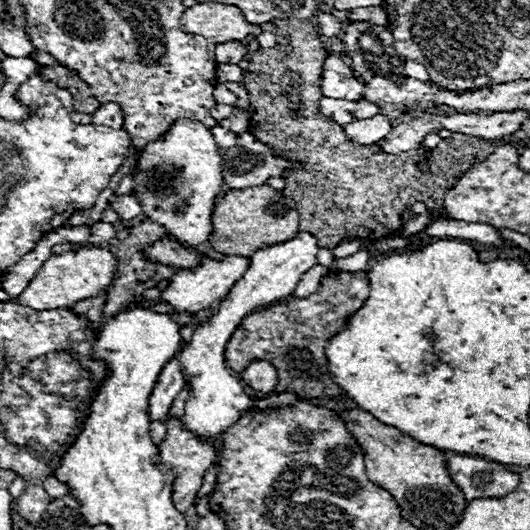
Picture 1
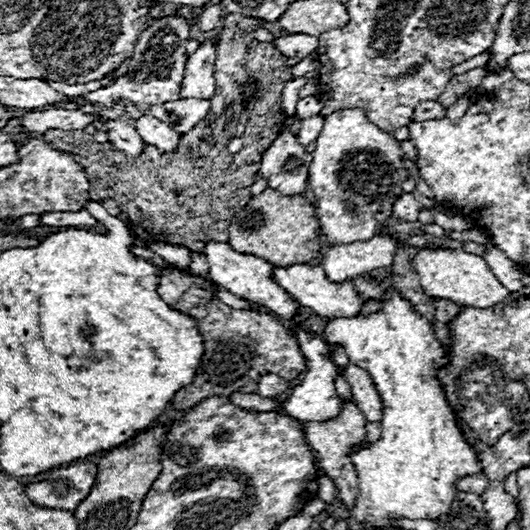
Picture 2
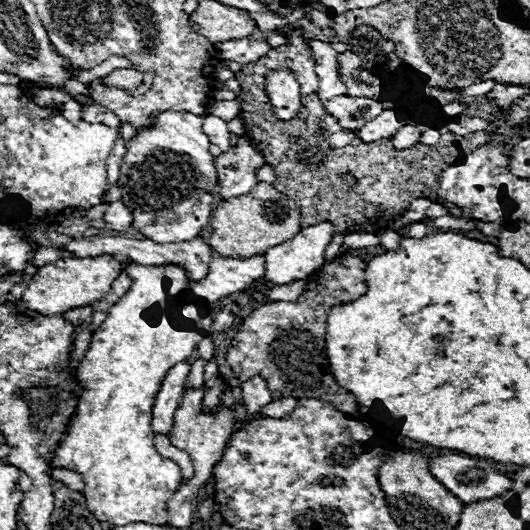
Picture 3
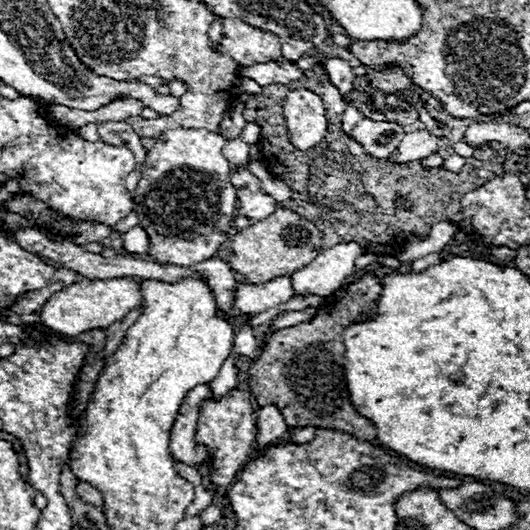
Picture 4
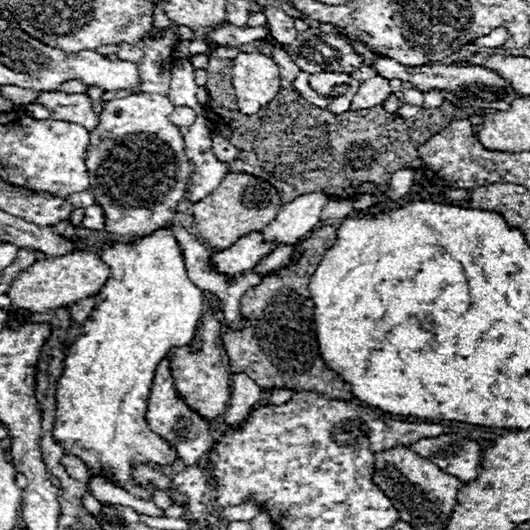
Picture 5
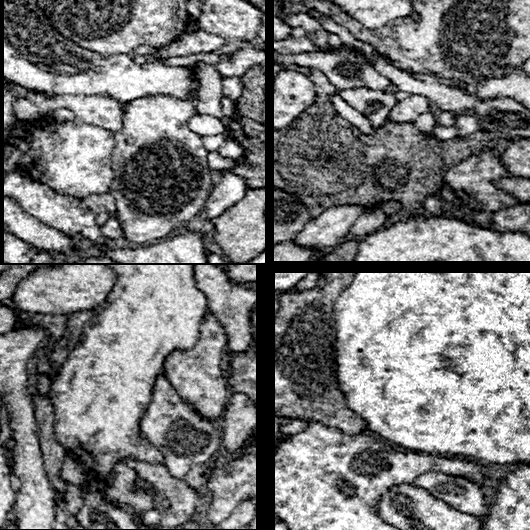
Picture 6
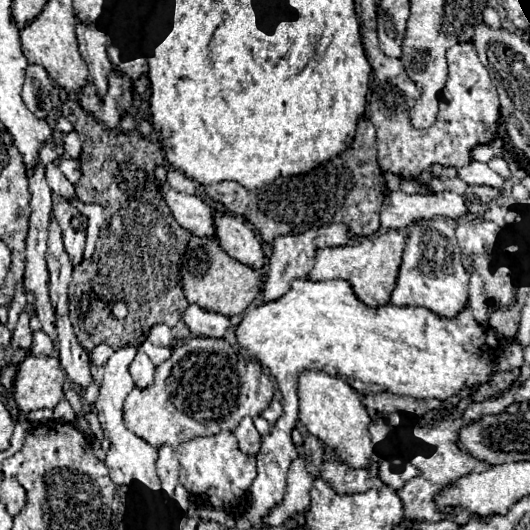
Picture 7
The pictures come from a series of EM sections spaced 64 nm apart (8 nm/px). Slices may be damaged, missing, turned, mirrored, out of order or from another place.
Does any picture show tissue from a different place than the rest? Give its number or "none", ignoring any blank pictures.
none

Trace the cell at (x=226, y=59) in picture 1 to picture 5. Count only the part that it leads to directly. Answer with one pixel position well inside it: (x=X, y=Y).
(x=227, y=35)

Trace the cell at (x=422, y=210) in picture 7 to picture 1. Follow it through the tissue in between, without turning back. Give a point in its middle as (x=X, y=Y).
(x=261, y=376)

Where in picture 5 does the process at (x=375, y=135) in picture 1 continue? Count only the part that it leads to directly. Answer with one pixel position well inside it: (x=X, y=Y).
(x=372, y=93)

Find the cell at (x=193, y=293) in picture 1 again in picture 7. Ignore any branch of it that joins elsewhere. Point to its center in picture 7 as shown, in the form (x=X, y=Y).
(x=239, y=240)

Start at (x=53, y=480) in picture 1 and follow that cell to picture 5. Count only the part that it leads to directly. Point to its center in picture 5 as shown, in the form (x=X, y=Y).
(x=76, y=468)

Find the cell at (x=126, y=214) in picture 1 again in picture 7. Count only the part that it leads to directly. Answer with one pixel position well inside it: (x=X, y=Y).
(x=274, y=412)

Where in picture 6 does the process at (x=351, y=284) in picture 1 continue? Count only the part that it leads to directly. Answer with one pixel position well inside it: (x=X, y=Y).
(x=299, y=381)

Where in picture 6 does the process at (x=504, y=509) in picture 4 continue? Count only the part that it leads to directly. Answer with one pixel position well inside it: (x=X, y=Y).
(x=465, y=496)

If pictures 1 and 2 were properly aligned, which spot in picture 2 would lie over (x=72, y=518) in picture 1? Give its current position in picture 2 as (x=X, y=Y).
(x=462, y=517)

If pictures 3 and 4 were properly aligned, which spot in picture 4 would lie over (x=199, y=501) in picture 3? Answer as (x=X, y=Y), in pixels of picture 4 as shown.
(x=214, y=523)

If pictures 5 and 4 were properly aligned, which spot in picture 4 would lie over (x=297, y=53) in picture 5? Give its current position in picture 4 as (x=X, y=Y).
(x=349, y=97)

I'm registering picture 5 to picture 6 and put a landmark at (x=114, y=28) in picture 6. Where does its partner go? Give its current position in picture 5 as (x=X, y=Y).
(x=80, y=23)

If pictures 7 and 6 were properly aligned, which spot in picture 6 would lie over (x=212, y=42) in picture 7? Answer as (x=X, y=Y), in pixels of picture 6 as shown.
(x=497, y=308)

